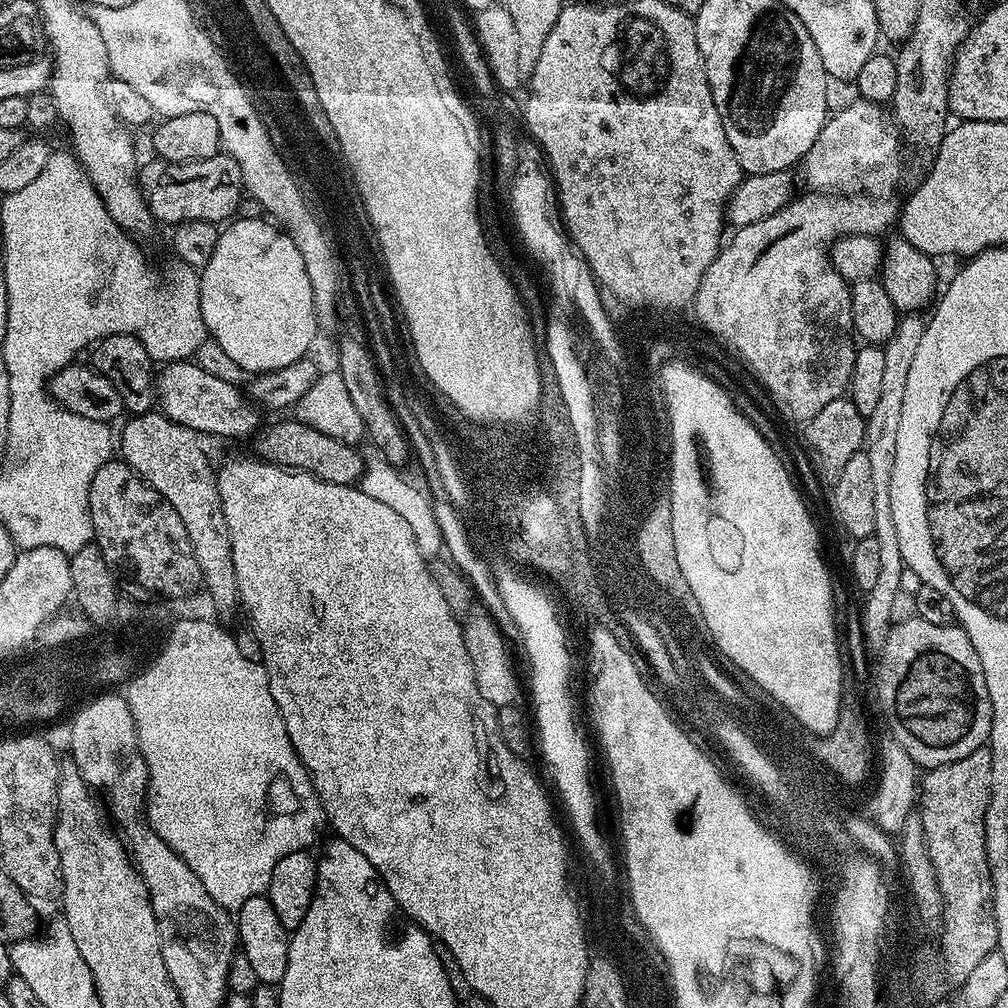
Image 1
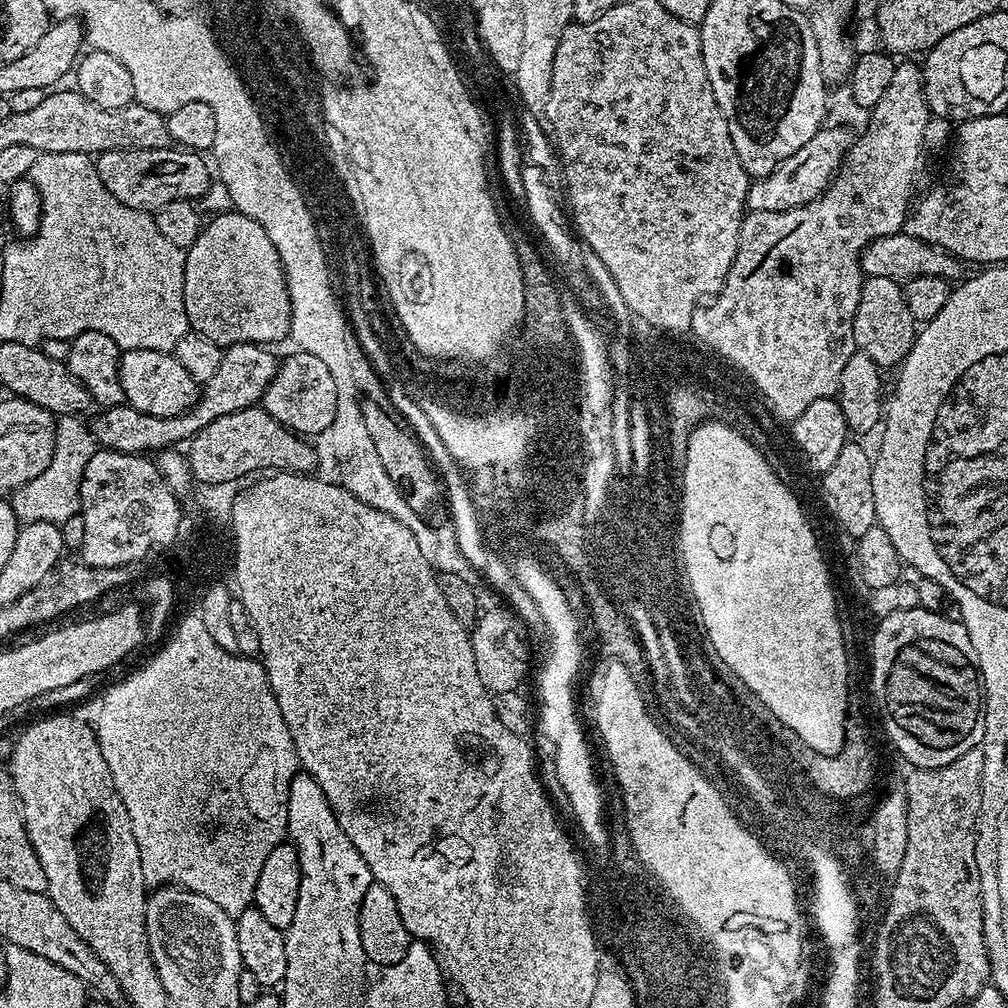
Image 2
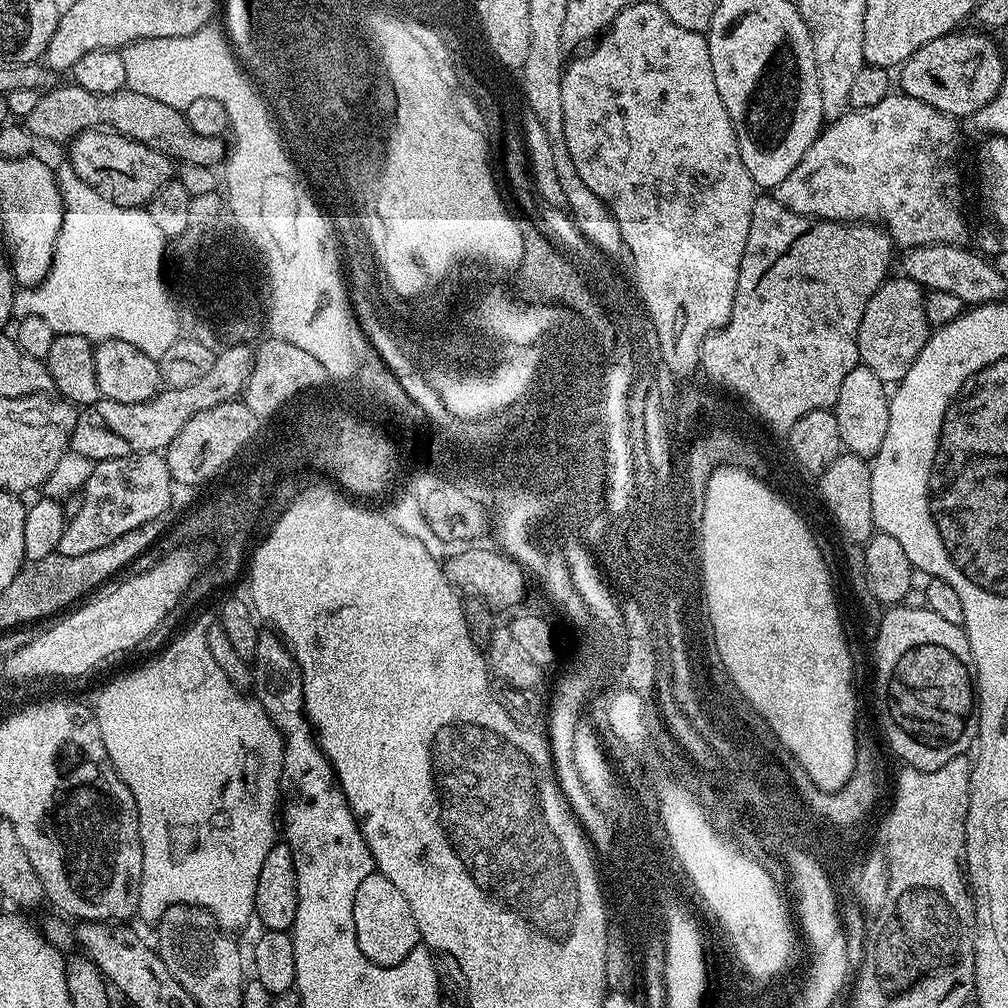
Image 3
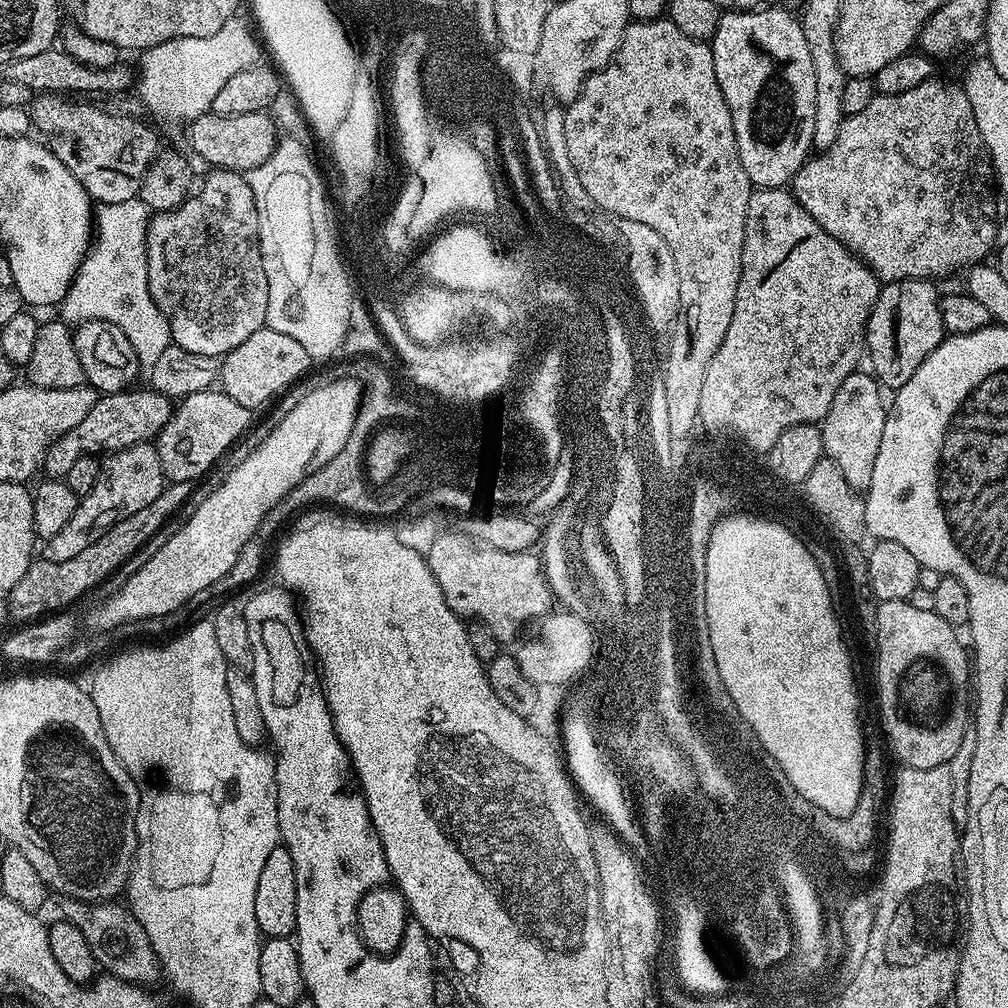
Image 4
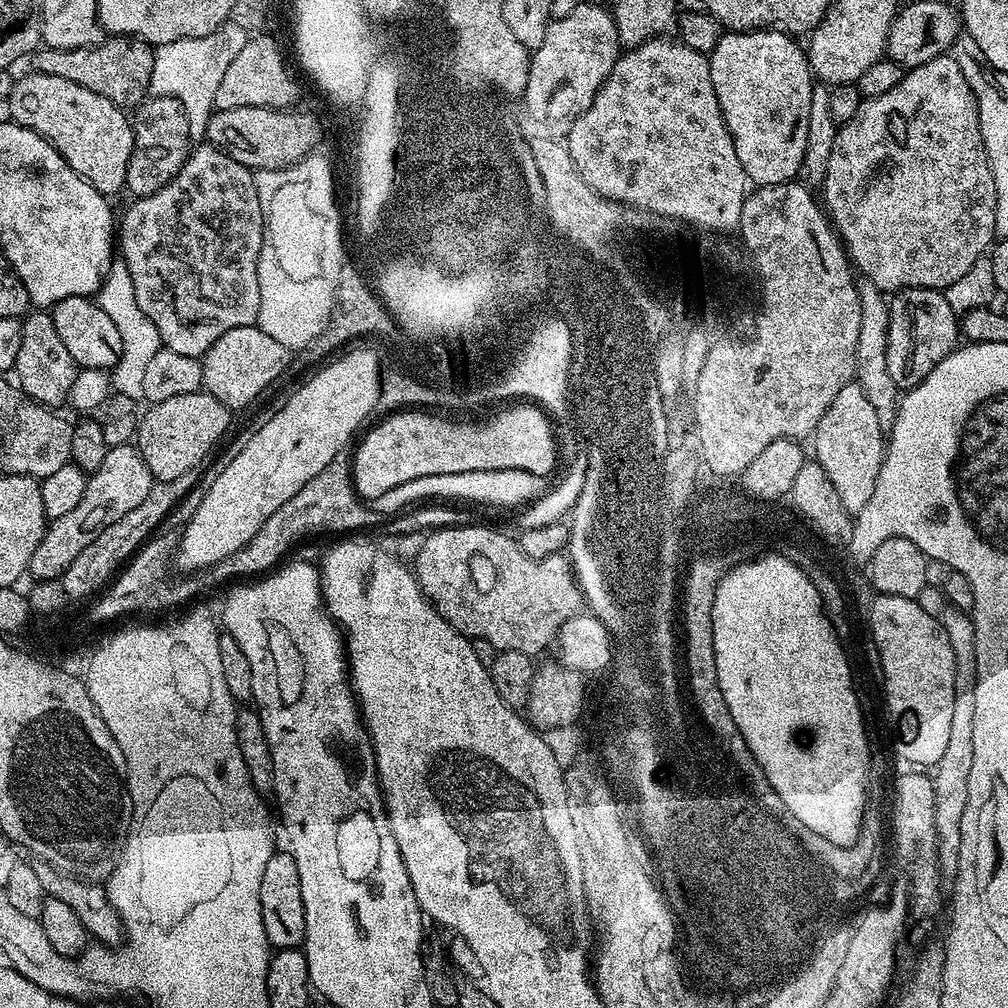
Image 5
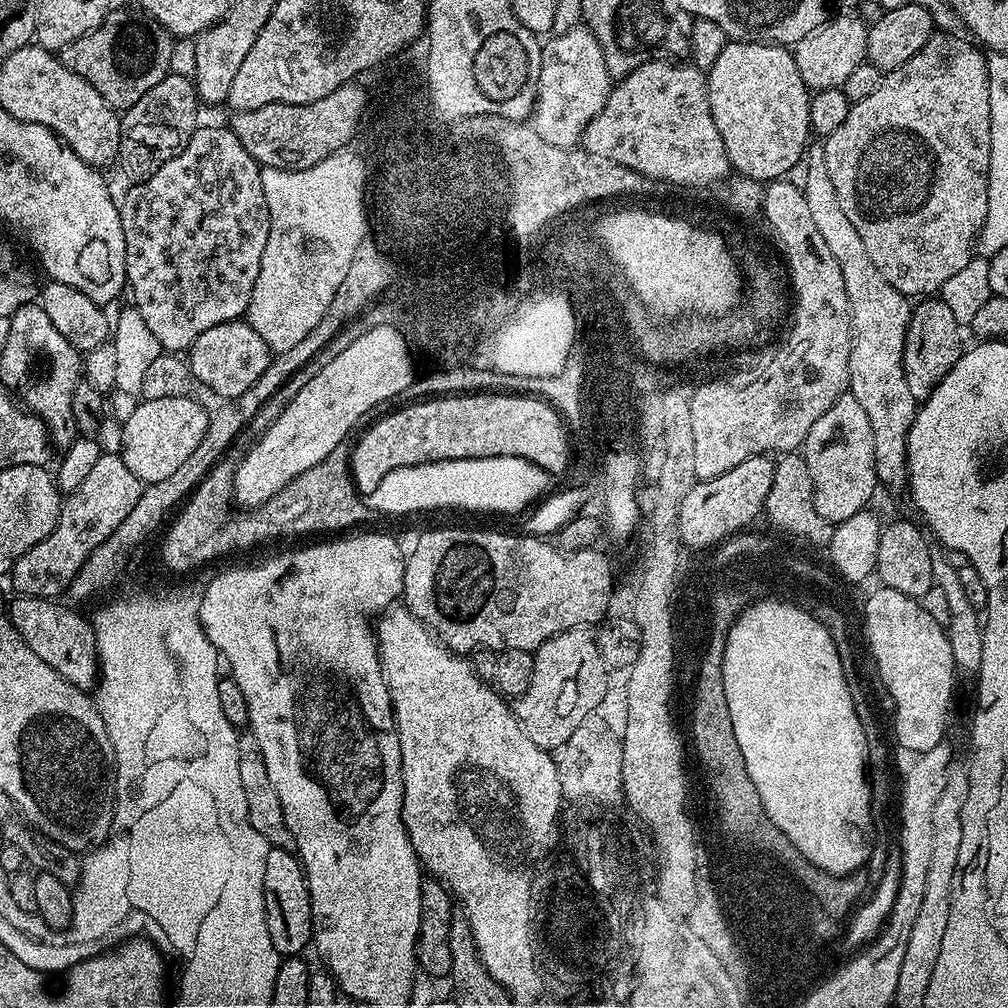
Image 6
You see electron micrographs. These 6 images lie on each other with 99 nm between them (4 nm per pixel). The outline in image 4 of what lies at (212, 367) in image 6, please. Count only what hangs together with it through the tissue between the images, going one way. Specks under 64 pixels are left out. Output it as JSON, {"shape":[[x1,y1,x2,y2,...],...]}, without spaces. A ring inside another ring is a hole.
{"shape":[[267,326,259,328,246,342,234,346,218,364,218,388,226,393,238,406,246,406,259,410,267,400,284,392,314,361,306,354,306,350,295,338,287,334,278,334,278,330]]}

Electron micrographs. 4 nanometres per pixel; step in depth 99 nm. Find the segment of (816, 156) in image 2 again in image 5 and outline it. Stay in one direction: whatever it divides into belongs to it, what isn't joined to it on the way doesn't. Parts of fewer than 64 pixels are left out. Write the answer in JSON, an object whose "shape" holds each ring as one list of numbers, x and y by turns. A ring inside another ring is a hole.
{"shape":[[951,54,930,58,930,62,926,62,922,66,907,69,902,82,898,82,898,86,894,86,894,90,889,90,886,94,878,94,878,98,865,99,860,105,858,114,854,114,854,118,839,125,834,138,834,154,830,154,830,166,826,166,822,191,824,191,823,207,834,225,851,263,859,271,860,268,864,271,863,279,867,283,873,284,885,294,895,294,904,288,912,287,945,290,952,282,956,282,958,278,962,277,962,274,970,270,970,266,974,265,980,256,985,255,993,247,998,236,994,174,982,138,976,96,970,88,970,82,966,82,958,62]]}

